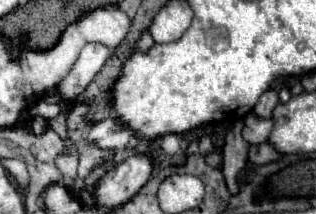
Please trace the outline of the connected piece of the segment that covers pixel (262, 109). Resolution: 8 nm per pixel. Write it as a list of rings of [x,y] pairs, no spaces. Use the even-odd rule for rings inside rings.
[[[268,90],[268,92],[264,92],[260,96],[260,100],[258,100],[258,104],[254,106],[252,112],[258,118],[270,118],[272,116],[272,110],[276,108],[276,104],[278,104],[278,94],[274,90]]]

